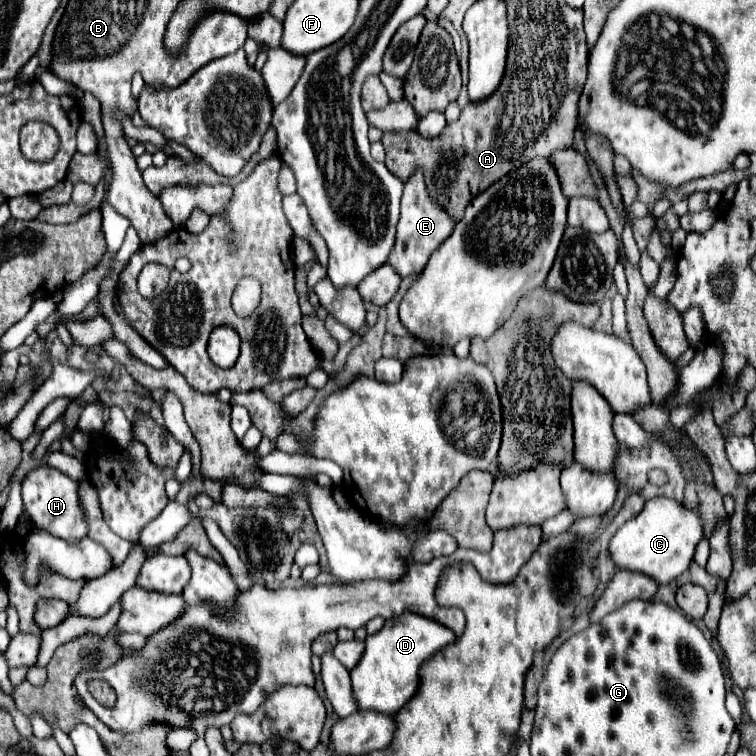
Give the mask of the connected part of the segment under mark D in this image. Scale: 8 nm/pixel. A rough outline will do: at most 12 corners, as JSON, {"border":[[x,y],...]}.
{"border":[[412,612],[368,636],[358,708],[396,714],[420,666],[454,640]]}

